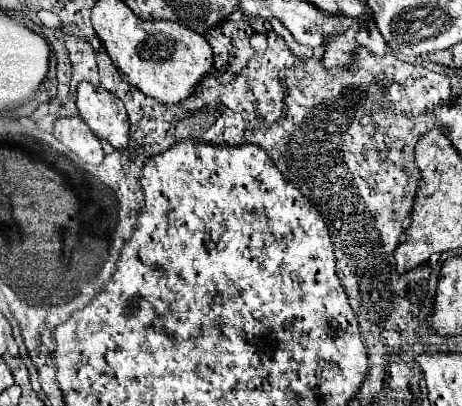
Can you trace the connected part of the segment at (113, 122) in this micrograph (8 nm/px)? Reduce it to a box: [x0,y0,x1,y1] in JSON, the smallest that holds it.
[76,82,128,150]

